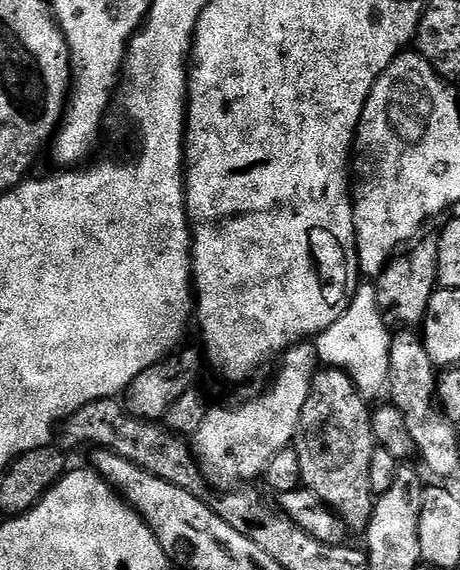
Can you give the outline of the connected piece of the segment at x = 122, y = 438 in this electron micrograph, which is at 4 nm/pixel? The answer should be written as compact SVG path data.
M117 398L96 400L75 410L60 425L59 444L65 450L90 444L90 449L114 452L127 458L127 462L133 462L135 466L188 492L201 494L207 488L205 478L201 475L201 468L193 456L192 447L182 437L176 436L160 423L135 418Z

